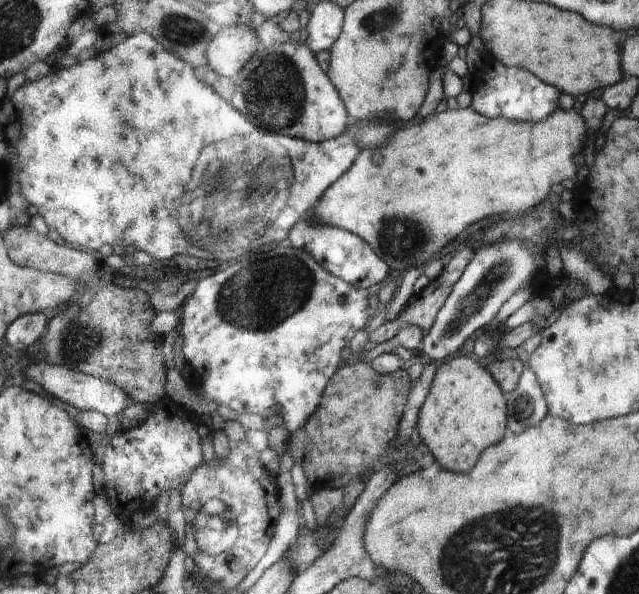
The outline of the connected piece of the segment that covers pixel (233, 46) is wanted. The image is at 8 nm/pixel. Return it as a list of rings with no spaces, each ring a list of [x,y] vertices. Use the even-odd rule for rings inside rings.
[[[248,25],[223,26],[207,50],[208,66],[231,80],[235,78],[258,48],[259,37],[256,38],[257,33],[252,28]]]

